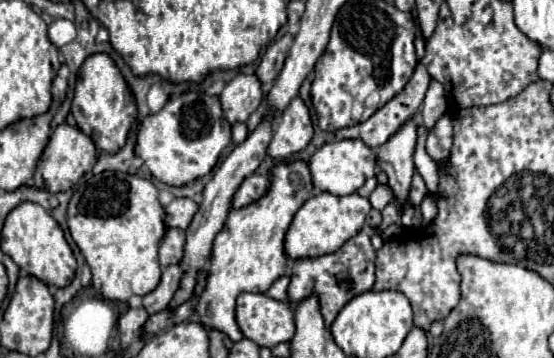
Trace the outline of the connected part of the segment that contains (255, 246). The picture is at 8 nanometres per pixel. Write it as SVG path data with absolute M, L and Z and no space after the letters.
M301 159L293 163L277 163L269 171L269 191L259 201L253 201L241 209L231 209L223 229L213 241L213 253L207 267L207 285L199 297L195 311L205 327L215 327L229 335L231 341L243 339L235 323L235 299L243 291L265 293L287 269L285 233L293 221L297 209L311 197L313 183L309 165Z

